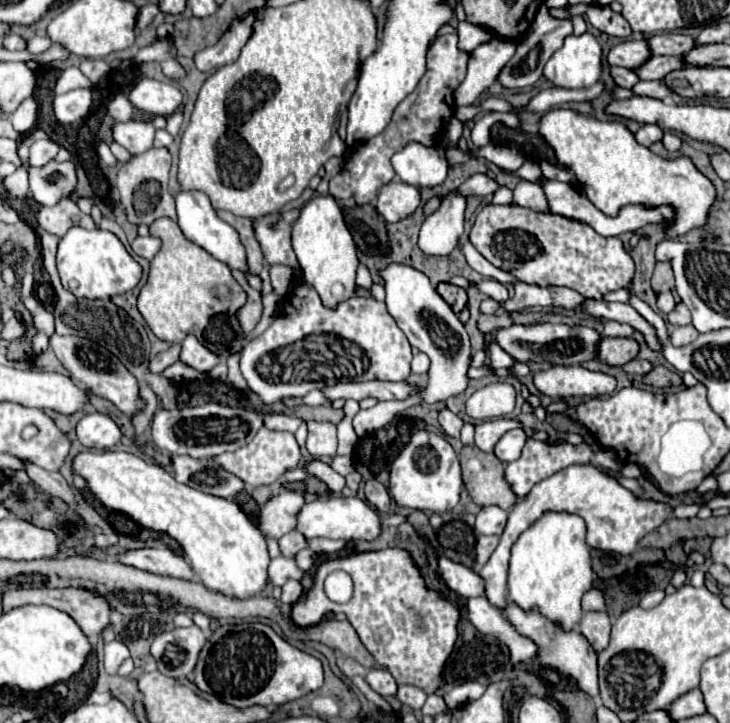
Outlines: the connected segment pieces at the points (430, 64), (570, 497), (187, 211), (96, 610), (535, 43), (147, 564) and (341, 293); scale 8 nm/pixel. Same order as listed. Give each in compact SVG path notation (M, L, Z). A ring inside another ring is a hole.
M445 34L431 44L427 54L427 72L419 80L415 92L411 92L407 100L403 100L401 118L395 118L395 122L391 122L379 136L373 136L367 142L353 146L355 152L349 152L345 156L341 172L329 180L329 192L335 198L339 200L355 198L359 206L375 202L379 188L395 178L395 170L391 166L391 156L395 152L399 152L411 142L419 142L425 146L439 144L437 138L445 134L449 120L453 118L453 92L463 82L467 72L469 56L467 52L459 50L457 42L459 42L457 34Z
M573 464L541 480L525 498L521 498L509 510L509 520L505 532L501 534L499 546L491 554L489 562L477 572L485 582L487 600L499 610L507 608L507 570L509 570L511 548L517 542L517 538L527 528L531 528L545 512L577 514L587 524L587 544L591 548L615 552L615 554L631 554L637 548L637 542L671 514L671 508L661 502L637 498L627 488L623 488L615 478L607 476L601 468L593 464Z
M177 192L175 194L175 204L177 204L177 224L181 232L185 234L187 240L195 242L197 246L205 248L211 256L215 256L221 262L227 262L231 268L239 268L247 272L245 264L245 248L239 244L239 234L235 228L231 228L227 222L223 222L217 214L215 208L211 206L209 198L205 194L193 194L193 192Z
M17 588L17 590L5 590L3 592L3 610L11 610L17 606L25 606L25 604L47 604L53 606L61 612L67 612L77 626L83 630L85 636L89 636L91 640L95 640L99 636L99 632L107 626L109 622L109 604L101 598L95 596L93 592L83 592L83 590L75 590L75 588Z
M544 2L537 10L537 16L533 19L533 32L529 38L523 38L521 44L517 44L517 52L515 56L507 62L507 66L503 66L503 70L499 72L499 82L503 88L527 88L533 86L541 76L543 76L543 68L547 64L547 60L553 56L555 50L559 50L563 46L563 40L567 34L573 32L571 20L555 20L549 16L549 10Z
M143 548L143 550L133 550L119 554L119 560L123 564L161 574L161 576L173 576L179 580L193 580L195 572L191 564L183 558L173 554L169 548Z
M331 194L315 196L301 208L301 216L293 232L293 250L301 264L303 278L315 286L323 304L333 308L339 304L339 300L347 300L347 296L353 296L355 270L359 260L355 254L355 242L345 224L343 210Z

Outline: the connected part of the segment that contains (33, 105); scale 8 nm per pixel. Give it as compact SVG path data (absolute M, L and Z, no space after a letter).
M31 96L27 100L21 102L21 106L11 114L11 122L13 122L13 128L19 132L19 134L25 134L25 132L31 132L37 124L37 116L39 116L39 104L37 100Z

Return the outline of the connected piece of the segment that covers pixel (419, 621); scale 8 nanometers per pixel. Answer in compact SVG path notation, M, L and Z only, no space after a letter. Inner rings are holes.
M385 548L379 552L359 552L319 564L313 574L313 586L293 604L291 618L297 626L307 628L319 624L327 614L337 612L347 614L347 620L357 630L365 648L377 664L393 674L397 684L413 684L427 694L433 694L437 686L441 686L441 670L457 640L459 610L453 602L425 588L407 550ZM335 570L345 570L353 578L355 592L345 604L331 602L323 592L325 578Z

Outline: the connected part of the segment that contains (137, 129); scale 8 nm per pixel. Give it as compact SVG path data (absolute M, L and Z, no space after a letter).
M127 120L113 126L113 140L127 148L133 156L149 150L153 146L155 126L151 122Z

